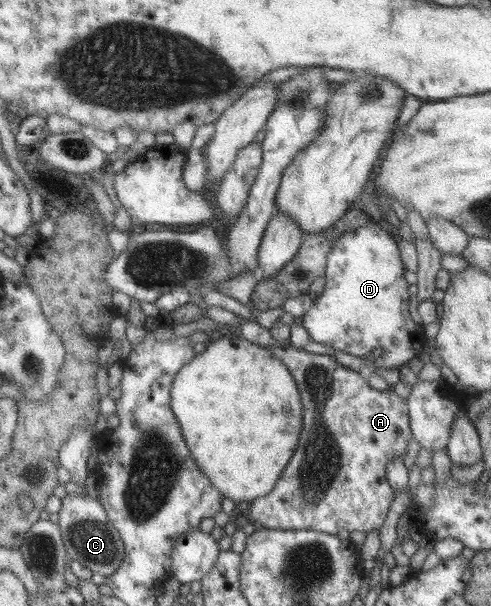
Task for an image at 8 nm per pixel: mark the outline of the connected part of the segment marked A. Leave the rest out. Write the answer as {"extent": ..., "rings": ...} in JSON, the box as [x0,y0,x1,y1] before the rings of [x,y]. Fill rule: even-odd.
{"extent":[248,345,412,535],"rings":[[[272,345],[268,348],[270,353],[282,362],[282,365],[290,372],[293,377],[296,389],[299,393],[299,400],[302,406],[302,429],[300,429],[300,439],[298,439],[298,445],[294,449],[294,455],[290,457],[288,465],[284,467],[276,487],[270,491],[267,495],[260,498],[253,499],[250,505],[250,511],[248,514],[252,521],[259,523],[262,528],[274,528],[287,530],[312,530],[330,535],[336,535],[339,529],[346,530],[347,532],[359,531],[359,532],[372,532],[379,530],[382,523],[386,520],[388,509],[391,505],[391,501],[395,496],[395,493],[390,490],[385,477],[385,466],[390,460],[398,457],[404,458],[408,442],[412,439],[411,429],[409,428],[409,417],[407,414],[407,403],[404,398],[400,398],[394,392],[385,390],[376,390],[368,386],[367,378],[364,373],[356,372],[352,369],[343,367],[340,363],[337,363],[334,359],[328,355],[321,355],[316,353],[309,353],[306,350],[294,349],[290,345],[275,346]]]}

